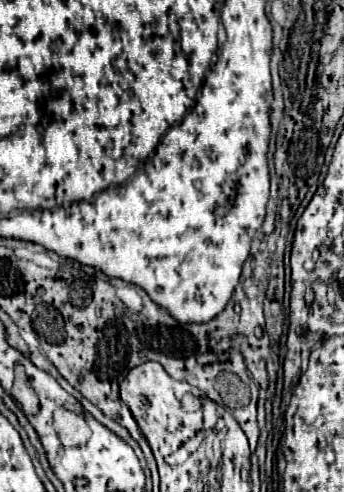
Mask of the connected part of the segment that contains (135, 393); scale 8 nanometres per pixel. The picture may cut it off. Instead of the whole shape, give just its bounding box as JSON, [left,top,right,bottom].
[120,362,201,468]

